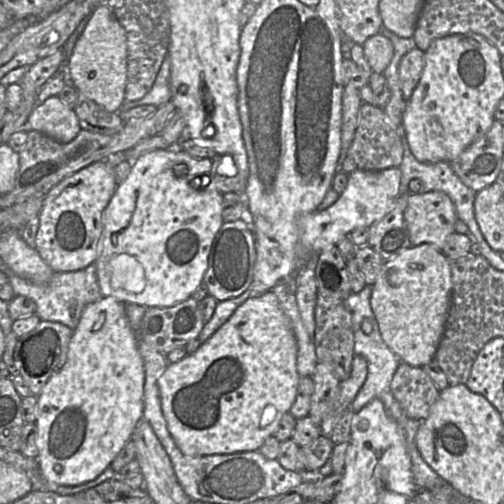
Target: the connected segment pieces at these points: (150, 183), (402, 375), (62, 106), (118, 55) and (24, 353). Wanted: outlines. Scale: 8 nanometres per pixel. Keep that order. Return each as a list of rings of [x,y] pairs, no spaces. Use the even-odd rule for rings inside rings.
[[[158,149],[147,152],[138,157],[132,163],[131,170],[127,178],[116,187],[114,195],[103,212],[103,231],[99,241],[99,256],[96,260],[98,284],[103,297],[114,297],[126,304],[137,304],[146,307],[171,307],[177,305],[188,298],[192,298],[200,283],[203,281],[204,274],[208,268],[208,258],[213,240],[224,223],[222,219],[222,198],[223,194],[216,188],[210,172],[212,169],[211,159],[193,158],[181,149]],[[185,164],[187,171],[182,176],[175,175],[173,168],[175,165]],[[195,178],[201,178],[201,189],[194,189],[191,182]]]
[[[401,363],[392,380],[392,392],[407,417],[425,421],[441,391],[422,367]]]
[[[51,96],[35,106],[28,118],[27,127],[39,131],[60,143],[69,143],[81,131],[79,119],[59,96]]]
[[[106,4],[99,5],[88,17],[62,71],[68,72],[69,83],[108,112],[118,112],[125,101],[127,84],[127,37],[124,28]]]
[[[41,320],[32,331],[18,338],[13,354],[14,365],[32,395],[38,396],[47,381],[64,366],[72,334],[73,330],[62,323]]]

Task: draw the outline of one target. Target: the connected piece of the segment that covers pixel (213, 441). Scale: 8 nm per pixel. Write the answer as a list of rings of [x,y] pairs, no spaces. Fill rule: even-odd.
[[[267,291],[261,296],[249,297],[207,341],[200,345],[196,352],[187,355],[178,362],[169,363],[158,379],[162,412],[166,419],[168,431],[180,451],[187,456],[258,451],[268,437],[274,436],[283,415],[290,411],[296,399],[300,379],[297,371],[297,355],[298,343],[294,330],[275,293]]]

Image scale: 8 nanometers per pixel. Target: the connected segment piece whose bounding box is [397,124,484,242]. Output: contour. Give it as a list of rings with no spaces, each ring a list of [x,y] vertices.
[[[400,124],[397,127],[397,133],[401,138],[403,149],[404,149],[403,159],[399,166],[399,169],[401,170],[401,174],[402,174],[401,181],[400,181],[400,194],[410,193],[408,189],[408,185],[409,182],[415,178],[420,179],[423,182],[423,186],[419,191],[419,194],[430,192],[430,191],[444,192],[450,197],[450,199],[454,203],[458,219],[462,220],[467,225],[470,232],[473,234],[476,242],[479,242],[480,238],[484,238],[484,237],[478,226],[478,223],[475,218],[475,213],[474,213],[474,200],[477,192],[471,189],[470,187],[466,186],[460,180],[460,178],[454,173],[450,165],[450,162],[439,161],[436,163],[423,163],[418,161],[409,148],[409,144],[407,141],[405,128],[403,124]]]

